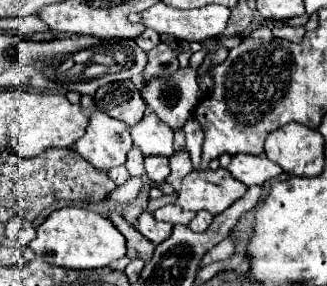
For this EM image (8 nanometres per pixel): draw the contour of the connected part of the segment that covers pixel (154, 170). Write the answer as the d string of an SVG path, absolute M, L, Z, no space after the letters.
M146 157L144 159L146 165L146 175L152 181L164 181L170 175L170 165L168 165L168 157Z

